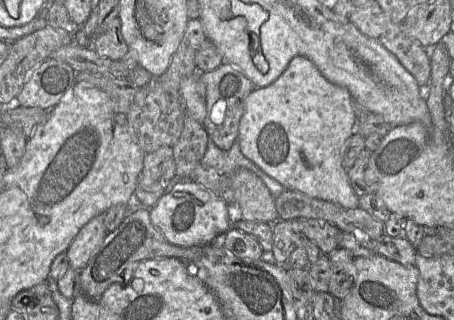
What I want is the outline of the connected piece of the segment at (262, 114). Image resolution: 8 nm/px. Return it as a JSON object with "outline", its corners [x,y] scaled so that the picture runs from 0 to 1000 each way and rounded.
{"outline":[[[650,175],[606,256],[581,275],[562,272],[542,303],[524,441],[533,481],[630,594],[782,653],[791,647],[791,616],[773,584],[764,531],[753,516],[758,456],[782,400],[778,306],[767,281],[725,256],[678,181]]]}

